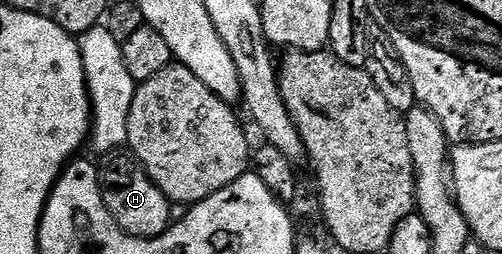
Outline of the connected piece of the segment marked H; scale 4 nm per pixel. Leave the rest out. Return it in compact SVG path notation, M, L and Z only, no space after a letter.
M128 152L105 153L99 159L100 187L102 196L106 200L106 208L110 208L110 216L130 236L135 238L157 238L168 231L174 221L173 203L150 180L144 167Z

